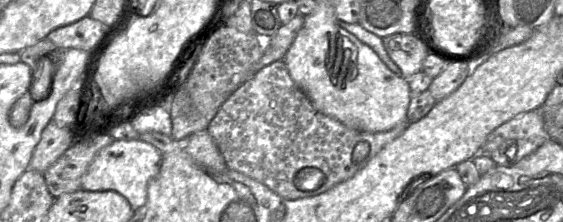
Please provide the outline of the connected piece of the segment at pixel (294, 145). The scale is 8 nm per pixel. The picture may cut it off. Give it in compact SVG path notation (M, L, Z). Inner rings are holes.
M284 60L275 61L242 84L207 127L228 169L266 185L287 200L316 196L363 169L408 127L408 120L384 132L362 132L322 114L291 78Z

